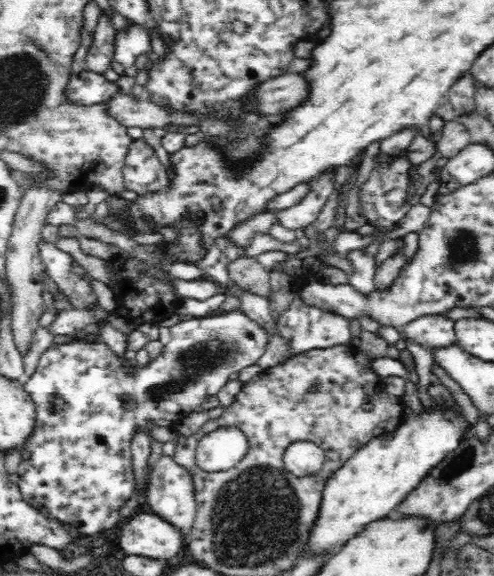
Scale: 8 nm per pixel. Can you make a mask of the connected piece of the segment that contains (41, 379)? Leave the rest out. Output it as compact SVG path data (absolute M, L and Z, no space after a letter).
M242 308L232 309L232 311L219 311L211 316L200 318L185 317L178 320L175 324L159 328L159 340L162 345L161 352L156 359L148 360L146 365L138 365L138 361L123 361L108 345L102 341L98 342L94 337L87 338L87 341L70 341L70 343L52 344L40 355L36 371L23 381L23 388L29 393L32 402L36 405L37 421L34 425L34 433L21 451L24 454L18 468L18 483L24 500L31 502L36 509L40 510L46 517L57 519L58 521L69 524L73 527L79 536L88 536L98 533L104 529L110 529L114 525L123 521L119 514L119 509L136 492L136 480L134 480L134 471L131 466L131 443L138 431L146 431L148 434L154 427L172 427L176 425L176 419L184 419L188 413L195 413L208 401L208 397L216 395L228 381L230 377L245 367L256 365L263 357L266 349L268 336L266 332L246 313Z

